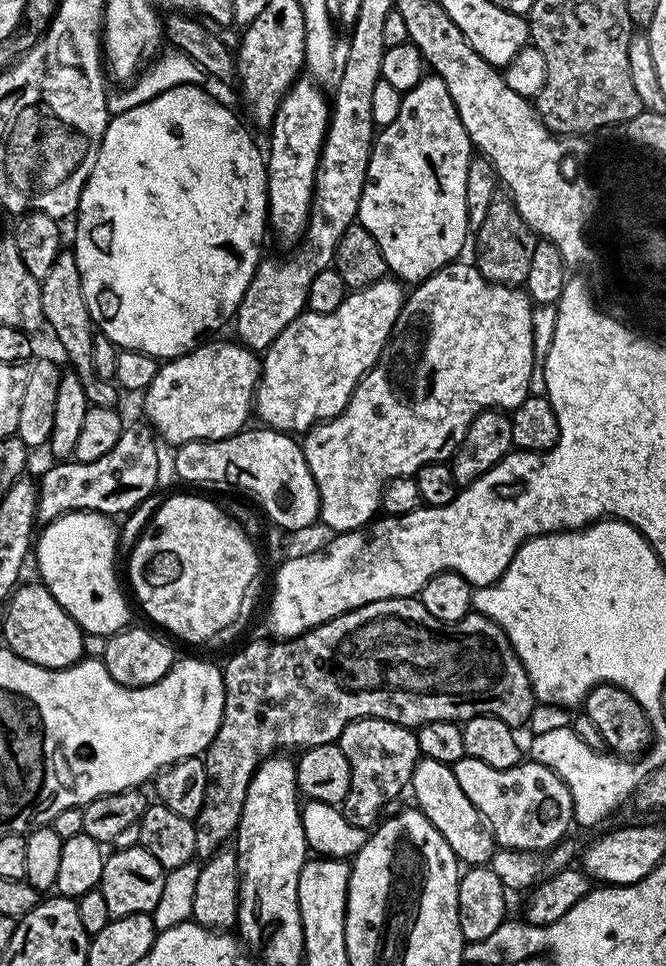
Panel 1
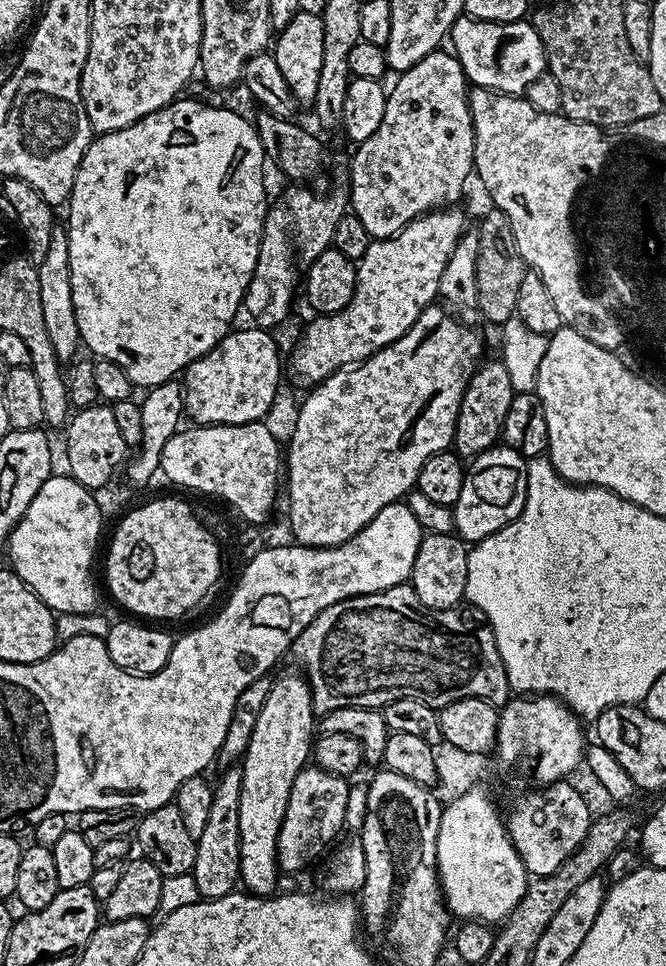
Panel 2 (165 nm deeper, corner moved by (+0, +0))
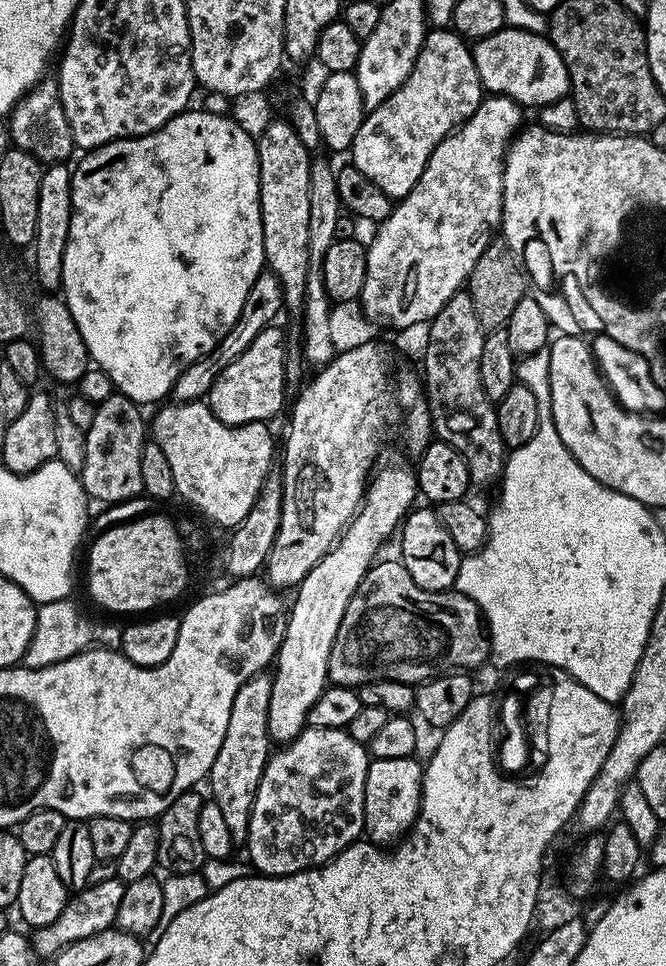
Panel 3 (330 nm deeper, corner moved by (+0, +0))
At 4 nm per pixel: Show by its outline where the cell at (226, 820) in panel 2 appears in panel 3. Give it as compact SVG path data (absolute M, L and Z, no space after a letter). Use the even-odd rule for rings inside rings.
M261 674L250 677L242 686L242 690L234 694L234 706L230 706L230 723L226 726L226 738L222 738L218 758L214 758L212 771L206 777L207 783L212 783L211 803L216 804L222 812L222 819L236 842L244 842L247 838L255 792L270 757L268 711L271 689L272 676Z

